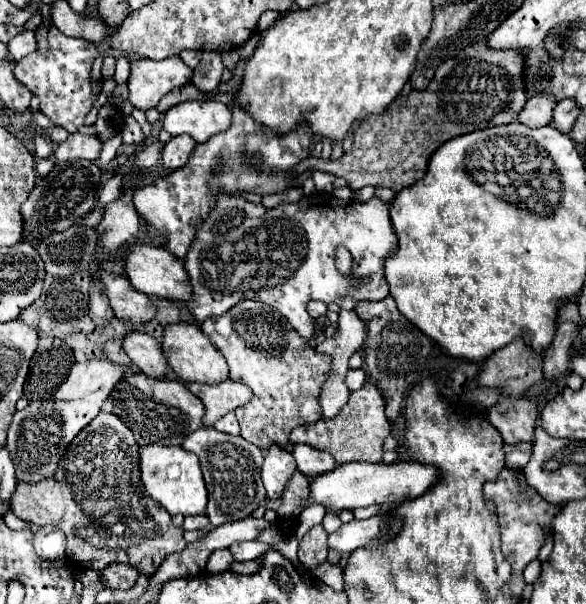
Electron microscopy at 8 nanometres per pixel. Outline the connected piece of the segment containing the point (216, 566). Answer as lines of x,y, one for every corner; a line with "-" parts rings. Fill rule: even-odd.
218,549
210,555
210,561
206,565
208,573
222,573
229,569
234,562
232,554
228,549

